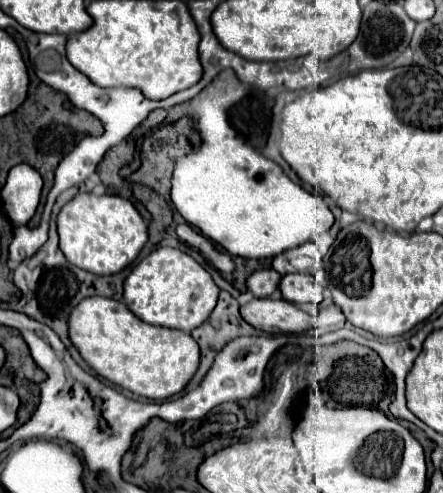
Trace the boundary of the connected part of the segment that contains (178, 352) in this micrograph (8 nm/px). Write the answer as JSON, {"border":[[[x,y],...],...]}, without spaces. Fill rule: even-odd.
{"border":[[[108,297],[82,299],[70,311],[68,337],[100,377],[148,399],[168,399],[180,393],[200,363],[200,349],[188,333],[142,323],[122,301]]]}

